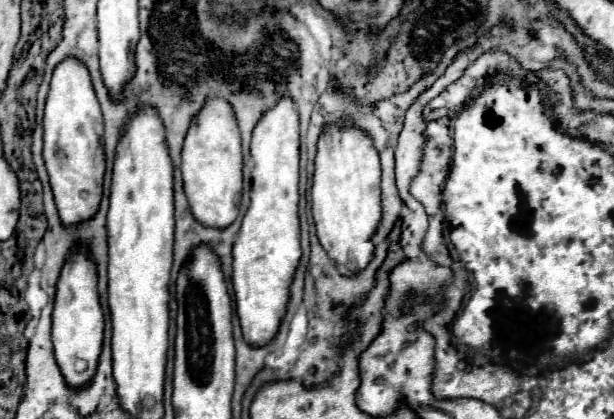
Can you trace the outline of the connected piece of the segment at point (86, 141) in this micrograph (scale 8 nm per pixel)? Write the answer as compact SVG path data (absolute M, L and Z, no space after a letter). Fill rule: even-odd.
M70 55L60 61L52 73L44 111L44 161L64 225L76 225L92 217L98 209L106 169L102 133L102 111L88 67L84 67L84 61Z

